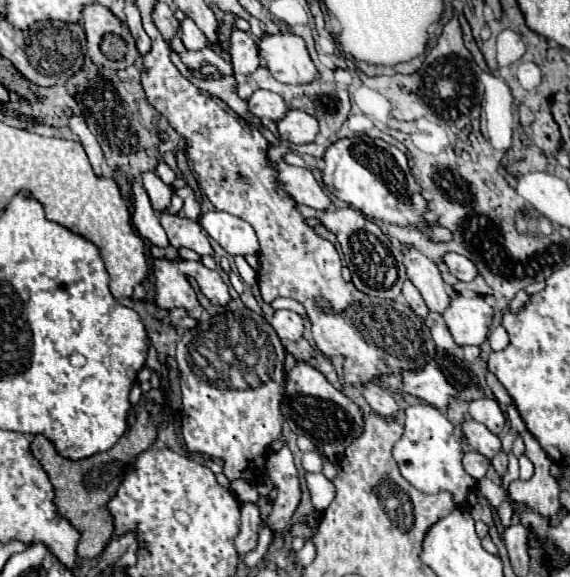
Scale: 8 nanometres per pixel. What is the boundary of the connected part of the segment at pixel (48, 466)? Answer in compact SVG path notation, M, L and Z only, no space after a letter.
M149 390L147 394L143 394L139 400L139 406L133 406L135 422L129 426L129 430L119 438L119 442L113 448L99 452L91 458L77 460L77 462L61 458L55 452L53 444L41 434L35 436L31 442L31 454L41 462L43 470L47 472L47 476L55 488L53 500L55 500L59 516L69 520L69 524L73 528L77 528L81 534L79 544L77 544L79 558L97 558L103 552L105 544L113 536L113 524L111 524L111 516L109 516L105 504L109 502L109 498L115 496L115 490L121 484L123 474L129 470L135 456L141 454L143 450L147 450L157 436L155 424L161 420L161 414L159 414L161 406L159 406L157 398L163 398L161 390Z

